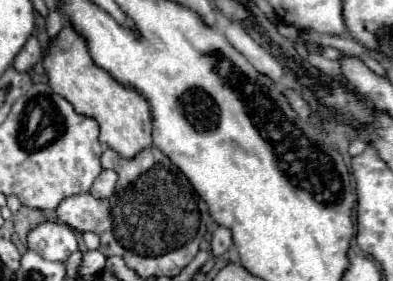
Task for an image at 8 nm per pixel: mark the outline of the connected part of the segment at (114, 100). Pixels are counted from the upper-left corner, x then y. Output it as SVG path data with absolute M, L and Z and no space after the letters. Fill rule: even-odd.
M70 25L60 31L56 43L48 49L44 69L48 73L52 91L62 95L74 107L74 111L92 117L100 125L102 145L114 149L124 159L132 159L138 151L152 147L152 119L146 99L140 93L122 87L110 73L96 67L86 49L86 41Z

